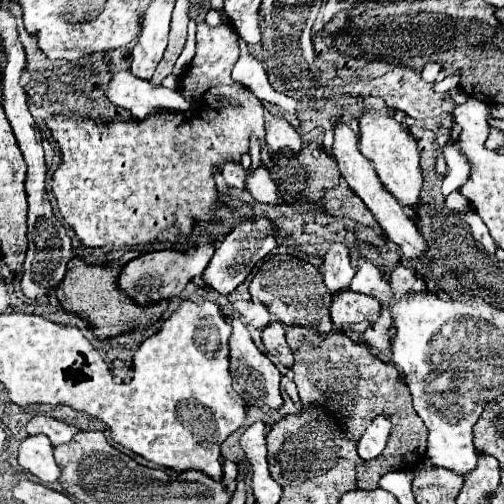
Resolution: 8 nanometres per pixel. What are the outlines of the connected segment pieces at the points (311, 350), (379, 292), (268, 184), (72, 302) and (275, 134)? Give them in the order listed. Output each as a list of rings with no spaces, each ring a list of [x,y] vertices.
[[[290,326],[286,332],[286,344],[294,352],[296,362],[292,372],[304,410],[308,406],[322,406],[334,420],[342,424],[344,434],[350,440],[360,440],[376,416],[382,414],[390,418],[392,430],[386,448],[378,458],[358,466],[356,482],[362,490],[376,490],[384,474],[396,470],[414,470],[414,466],[422,462],[428,438],[426,426],[422,426],[422,420],[414,414],[410,390],[404,382],[400,382],[396,366],[382,362],[378,356],[366,350],[362,342],[354,342],[350,334],[330,332],[326,340],[320,340],[314,330]]]
[[[360,256],[358,258],[358,272],[352,278],[350,290],[370,294],[370,296],[378,298],[380,302],[384,302],[384,300],[388,300],[392,296],[392,290],[390,290],[388,280],[384,280],[382,276],[384,276],[382,270],[378,270],[370,260]]]
[[[258,168],[254,174],[248,174],[246,190],[254,196],[256,202],[270,204],[270,206],[282,204],[280,194],[278,194],[278,188],[276,188],[276,184],[270,178],[270,172],[266,168]]]
[[[72,260],[68,264],[68,272],[62,280],[62,284],[56,290],[56,298],[60,302],[60,306],[80,318],[86,318],[88,324],[94,328],[94,334],[98,340],[108,340],[126,332],[134,332],[138,328],[150,326],[154,322],[160,320],[160,316],[166,312],[168,302],[158,302],[154,306],[142,308],[142,306],[134,306],[116,286],[114,286],[114,278],[118,278],[120,268],[110,268],[110,266],[88,266],[82,260]]]
[[[272,118],[268,122],[266,142],[270,146],[270,152],[274,152],[274,154],[278,154],[282,150],[290,150],[290,152],[298,154],[302,150],[300,134],[284,118]]]

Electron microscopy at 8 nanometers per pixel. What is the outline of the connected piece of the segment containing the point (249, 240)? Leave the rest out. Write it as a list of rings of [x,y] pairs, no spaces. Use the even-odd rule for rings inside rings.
[[[264,216],[256,218],[256,220],[246,220],[242,224],[238,224],[216,248],[210,264],[206,266],[204,274],[202,274],[202,286],[216,290],[220,294],[232,294],[252,272],[252,268],[256,266],[258,260],[262,260],[274,246],[274,226],[270,220],[266,220]]]

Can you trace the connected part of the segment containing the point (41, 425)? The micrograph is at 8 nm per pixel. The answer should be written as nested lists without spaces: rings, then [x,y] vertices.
[[[36,416],[28,424],[28,432],[30,434],[44,432],[54,444],[66,444],[66,442],[70,442],[70,438],[74,438],[74,434],[78,430],[72,424],[66,424],[62,420],[54,420],[54,418],[48,418],[48,416]]]

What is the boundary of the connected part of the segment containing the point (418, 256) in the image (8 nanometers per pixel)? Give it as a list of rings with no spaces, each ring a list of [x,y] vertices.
[[[342,122],[336,124],[336,128],[334,128],[334,146],[332,146],[332,150],[334,150],[336,162],[338,162],[338,170],[342,172],[346,184],[348,184],[348,186],[360,196],[360,200],[368,206],[368,210],[374,214],[376,222],[384,228],[384,234],[388,236],[388,240],[394,242],[394,244],[398,244],[400,250],[404,252],[404,256],[410,258],[410,260],[422,260],[422,258],[432,260],[432,258],[428,256],[428,244],[426,244],[426,240],[422,238],[422,234],[420,234],[420,230],[416,228],[416,224],[414,224],[414,222],[410,220],[410,216],[406,214],[406,208],[400,206],[392,194],[386,194],[386,190],[382,190],[382,184],[378,182],[378,178],[376,178],[376,174],[374,174],[374,168],[370,166],[370,162],[366,162],[366,158],[362,158],[362,154],[360,154],[360,150],[358,150],[358,136],[352,132],[350,126],[346,126],[346,124],[342,124]]]

